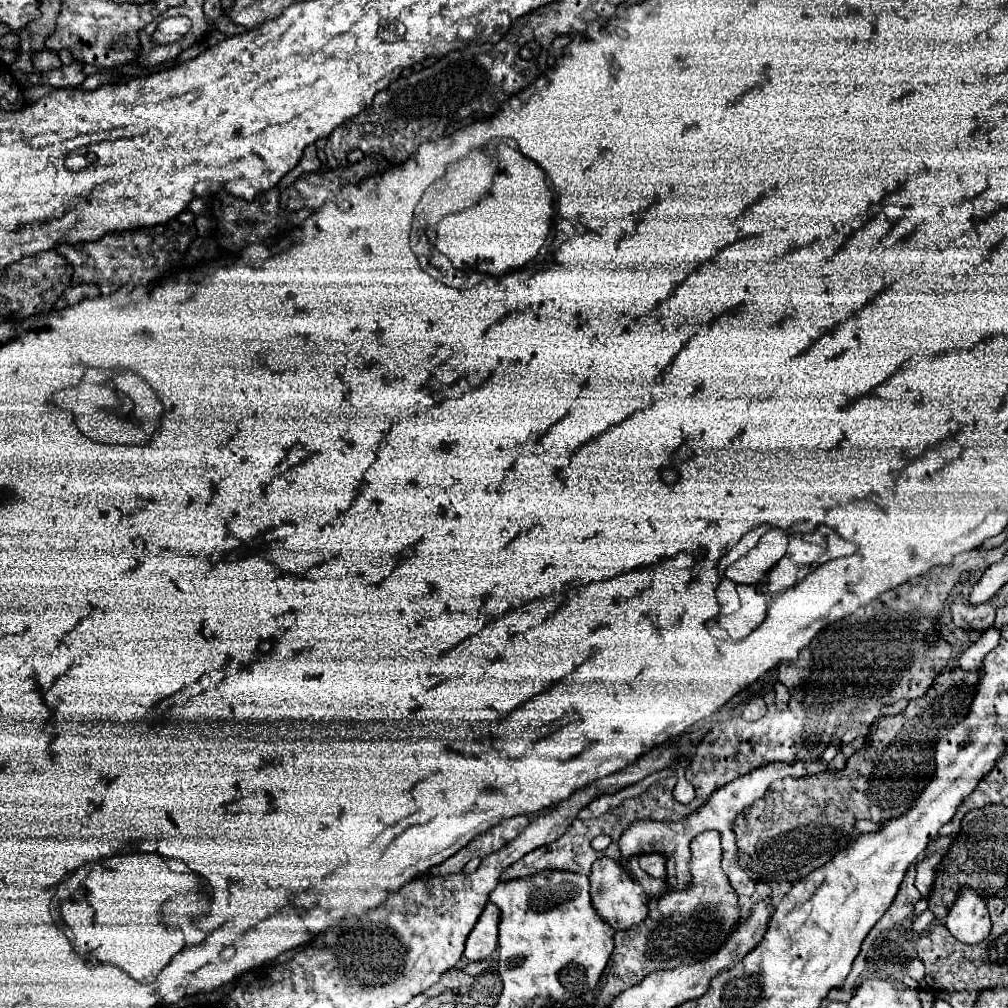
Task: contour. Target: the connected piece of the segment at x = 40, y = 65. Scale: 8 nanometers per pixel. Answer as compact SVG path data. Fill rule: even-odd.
M42 50L42 52L32 54L32 64L38 72L48 72L48 70L54 70L54 68L62 66L58 54L54 54L50 50Z

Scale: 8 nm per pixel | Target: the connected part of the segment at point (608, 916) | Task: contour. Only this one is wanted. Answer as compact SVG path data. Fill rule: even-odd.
M602 856L592 866L590 896L592 896L592 904L598 912L598 916L602 916L614 930L634 926L634 924L642 922L648 914L648 896L644 894L642 886L622 868L622 864L618 860L612 860L608 856Z

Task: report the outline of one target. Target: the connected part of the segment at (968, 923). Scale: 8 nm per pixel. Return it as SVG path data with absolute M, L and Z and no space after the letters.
M962 888L958 892L946 916L946 928L964 944L978 944L988 936L990 916L984 898L974 888Z

